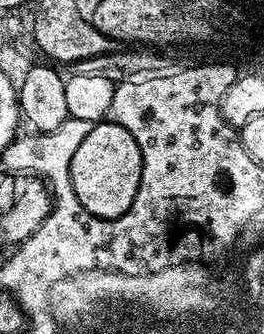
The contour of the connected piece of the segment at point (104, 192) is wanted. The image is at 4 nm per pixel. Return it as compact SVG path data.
M100 122L87 125L83 146L75 156L73 184L75 201L84 210L91 212L91 220L115 224L131 208L139 178L141 178L141 148L135 136L123 126L103 126Z

